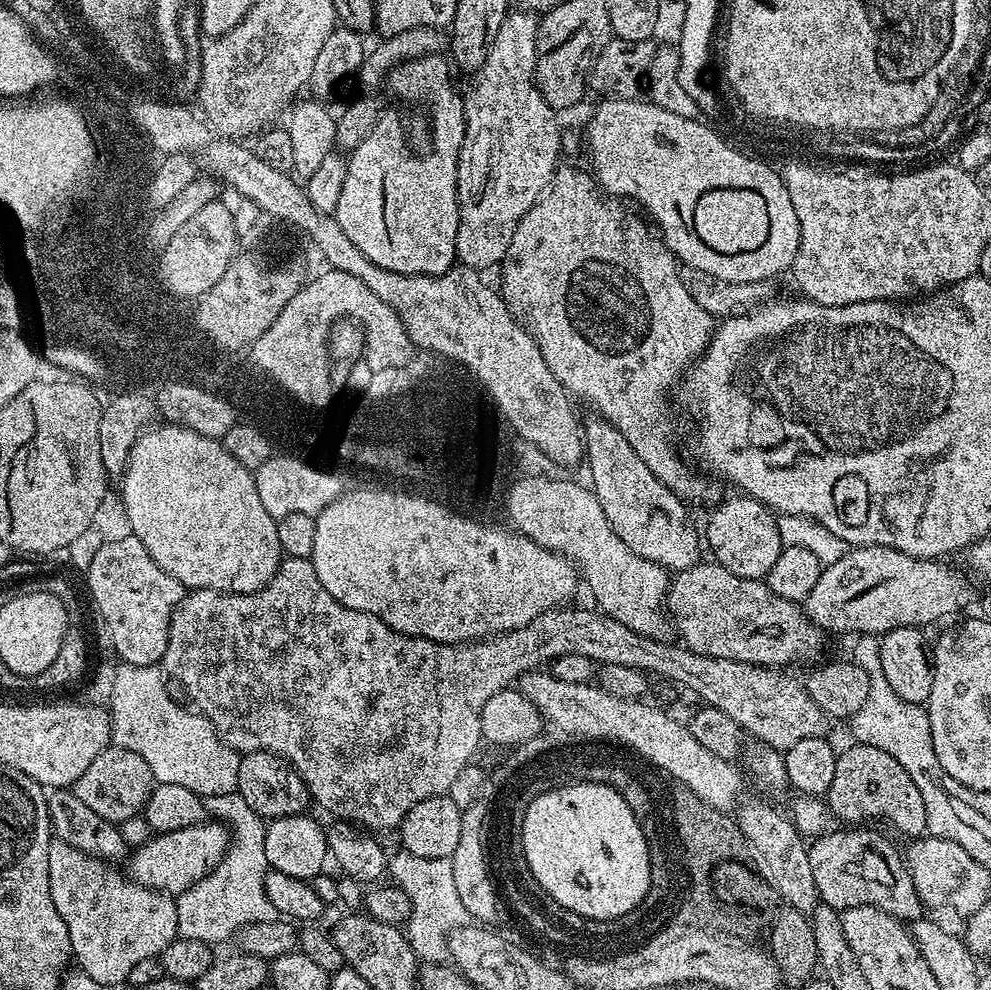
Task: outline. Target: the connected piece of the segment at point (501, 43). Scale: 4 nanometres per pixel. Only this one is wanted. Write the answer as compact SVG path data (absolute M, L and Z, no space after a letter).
M523 10L509 11L507 18L502 22L502 27L498 29L497 36L494 37L490 54L486 56L486 62L477 72L471 73L468 89L463 89L464 117L466 118L466 130L464 131L464 141L458 154L458 166L456 167L456 193L458 194L458 206L460 207L460 221L458 222L458 238L456 239L456 259L463 267L485 270L484 268L495 269L501 263L510 246L510 238L514 238L514 230L518 230L518 222L536 205L548 185L552 182L552 177L557 171L556 155L562 152L562 131L560 124L556 121L557 109L551 108L542 98L542 94L536 85L536 43L538 42L538 30L540 21L537 13Z

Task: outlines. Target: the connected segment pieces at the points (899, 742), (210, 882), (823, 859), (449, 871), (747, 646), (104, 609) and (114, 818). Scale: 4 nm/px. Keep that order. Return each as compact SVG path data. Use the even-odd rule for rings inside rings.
M857 635L853 640L856 641L852 644L850 659L858 666L862 666L862 670L866 670L866 674L870 676L870 691L862 710L858 710L858 714L854 714L851 718L851 739L858 744L878 746L878 750L886 750L886 754L890 754L890 758L894 758L894 762L898 762L898 766L902 766L902 770L910 774L914 786L918 786L919 791L926 792L924 788L928 786L930 780L928 772L937 766L938 770L942 770L934 754L928 709L919 704L902 702L902 698L894 694L890 682L886 682L886 674L882 674L880 641L877 637Z
M231 792L229 796L206 796L203 797L204 808L207 813L212 812L217 821L223 822L230 832L230 843L228 853L194 886L190 886L187 892L179 893L175 897L177 906L177 937L182 939L198 939L211 946L217 946L223 942L235 937L243 928L250 926L254 922L274 922L281 919L278 910L274 910L270 898L266 898L266 886L264 879L270 871L266 862L266 820L259 816L250 806L246 806L246 798L242 798L240 793Z
M848 826L843 830L828 832L824 836L815 837L811 841L810 871L814 874L814 886L819 903L827 908L843 910L854 906L874 906L886 914L896 917L901 922L921 919L922 905L918 898L918 890L914 890L914 878L908 873L905 857L880 832L871 832L868 826Z
M403 848L397 852L396 854L394 852L389 857L387 873L391 881L396 884L397 887L406 890L406 894L410 898L412 916L405 925L404 932L417 957L423 963L445 963L449 957L449 933L453 932L456 928L467 927L470 922L466 906L463 905L458 895L458 890L455 887L455 863L451 857L446 859L421 858L418 855L410 854Z
M704 563L675 573L668 586L666 611L683 647L710 658L730 658L761 664L763 668L796 664L823 650L824 629L806 615L797 601L778 598L764 580L738 578L726 566Z
M125 534L117 540L109 539L86 571L92 600L108 627L112 648L123 663L134 666L156 666L166 654L170 622L174 610L184 601L186 589L142 546L137 536Z
M109 746L100 751L98 758L94 758L86 770L82 770L74 791L86 806L90 806L90 810L94 810L94 814L120 825L126 818L143 813L153 787L150 766L146 766L146 761L139 754L134 754L134 750Z

